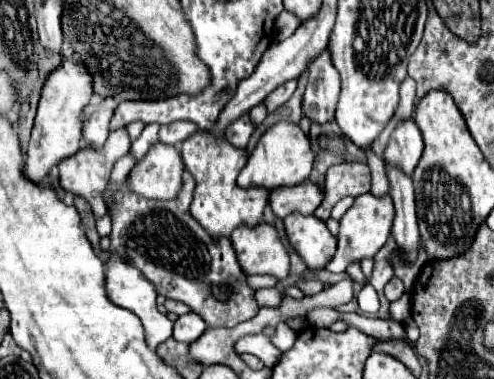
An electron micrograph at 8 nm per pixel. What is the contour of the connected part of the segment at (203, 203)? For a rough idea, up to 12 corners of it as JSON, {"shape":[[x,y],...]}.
{"shape":[[194,133],[180,147],[190,215],[210,237],[262,223],[268,189],[240,189],[246,151]]}

